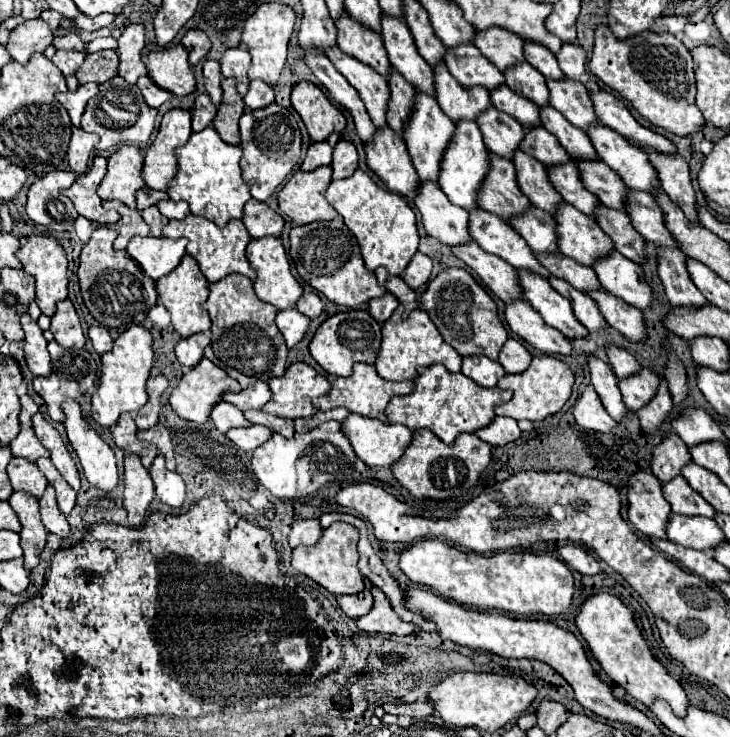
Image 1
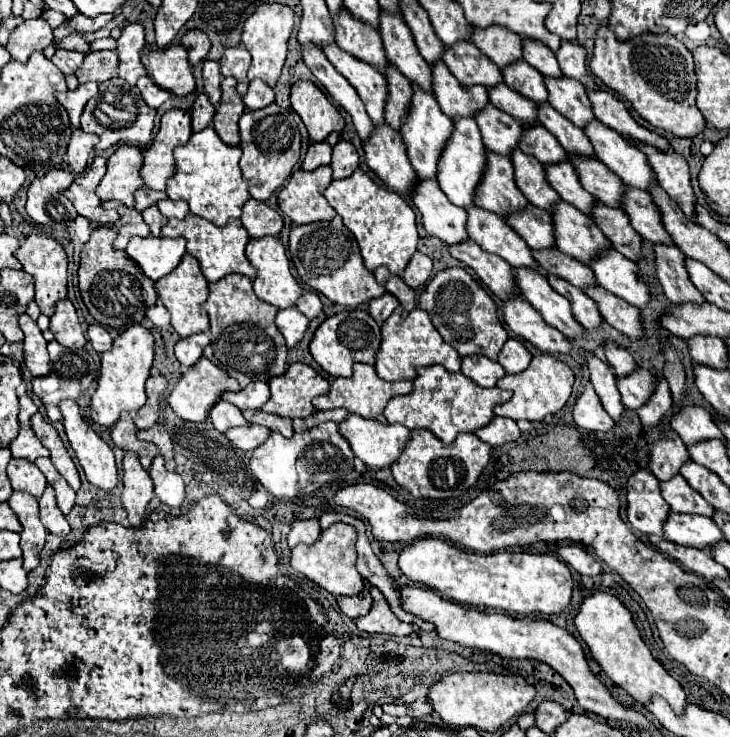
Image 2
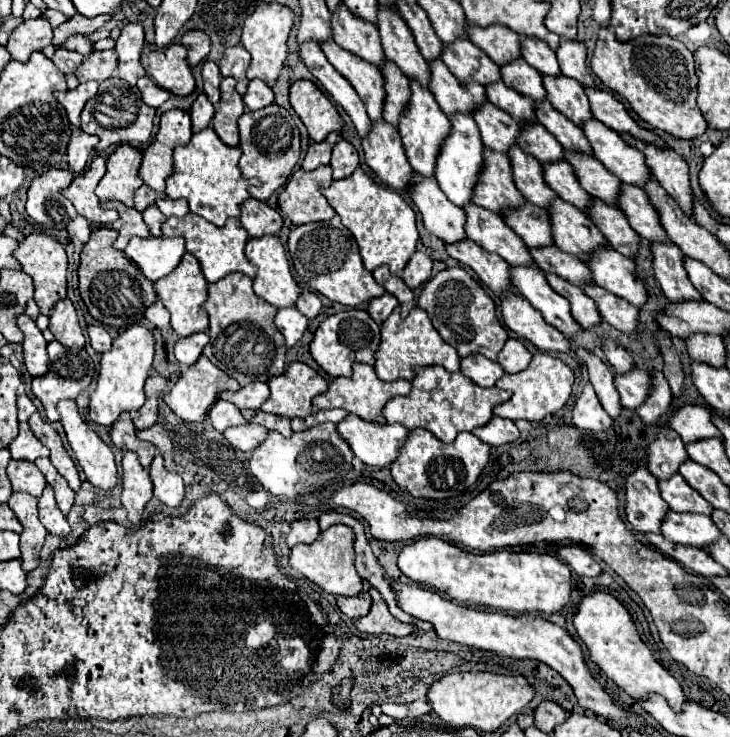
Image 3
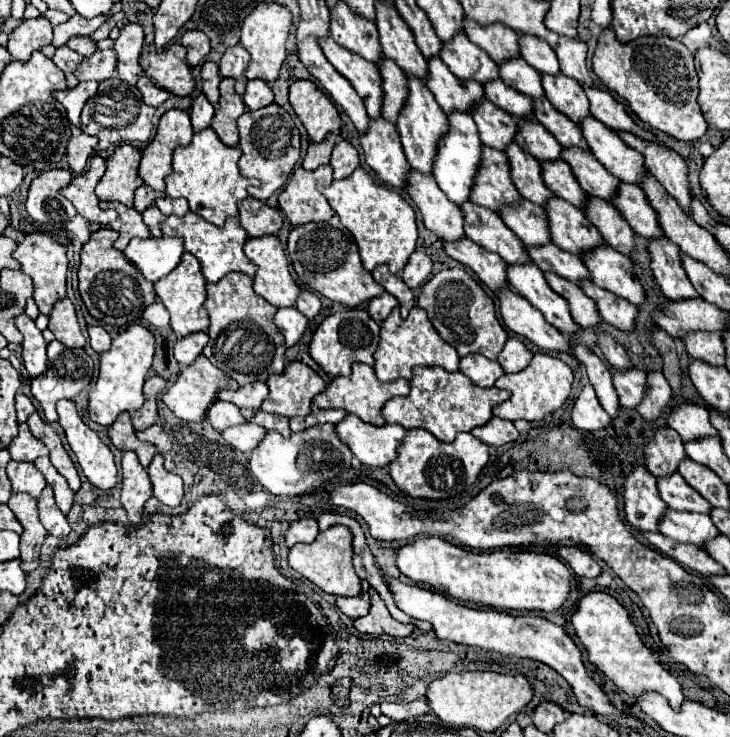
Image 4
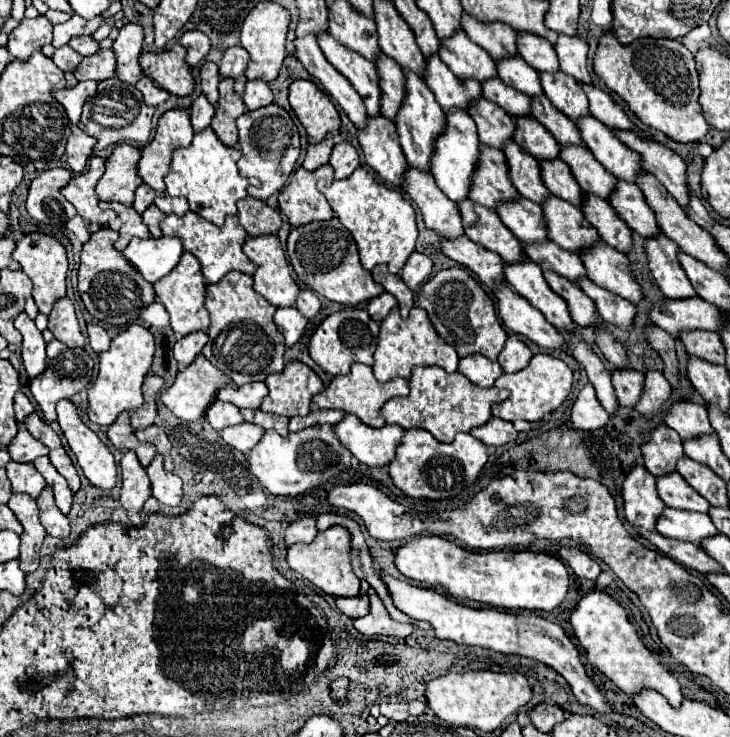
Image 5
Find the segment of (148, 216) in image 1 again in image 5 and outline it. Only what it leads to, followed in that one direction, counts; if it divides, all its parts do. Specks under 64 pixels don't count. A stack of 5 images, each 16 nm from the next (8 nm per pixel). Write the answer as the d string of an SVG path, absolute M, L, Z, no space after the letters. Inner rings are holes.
M152 204L150 208L146 208L146 212L142 214L142 218L144 218L144 224L148 226L150 234L152 234L154 238L160 238L160 236L162 236L162 232L160 232L160 222L164 220L164 214Z

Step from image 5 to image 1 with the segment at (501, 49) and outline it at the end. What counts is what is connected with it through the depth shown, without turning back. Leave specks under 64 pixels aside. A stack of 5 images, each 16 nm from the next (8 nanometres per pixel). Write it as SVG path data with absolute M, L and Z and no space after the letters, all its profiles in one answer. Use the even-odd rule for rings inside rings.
M488 28L486 32L476 32L474 44L500 72L514 68L524 62L524 40L514 32L504 32L504 28Z

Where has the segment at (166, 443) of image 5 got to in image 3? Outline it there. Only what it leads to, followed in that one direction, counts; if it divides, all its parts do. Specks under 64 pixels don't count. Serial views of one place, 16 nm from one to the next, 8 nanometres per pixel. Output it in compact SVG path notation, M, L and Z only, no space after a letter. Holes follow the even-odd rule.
M154 424L152 428L148 428L148 430L140 430L140 432L136 432L136 436L140 438L140 440L146 440L146 442L152 442L158 450L160 450L160 454L164 456L164 460L166 460L166 468L168 470L174 470L174 458L172 458L172 442L170 442L170 436L168 436L168 432L164 430L164 426L162 424Z

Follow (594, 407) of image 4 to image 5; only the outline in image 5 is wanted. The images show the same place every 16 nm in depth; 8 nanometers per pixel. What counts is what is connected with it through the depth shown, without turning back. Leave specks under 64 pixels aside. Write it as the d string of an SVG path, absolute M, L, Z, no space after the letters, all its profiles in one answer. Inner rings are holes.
M586 384L574 406L572 406L572 424L574 428L580 430L600 430L610 422L608 412L604 412L604 408L600 408L600 402L596 400L596 392L592 388L592 384Z

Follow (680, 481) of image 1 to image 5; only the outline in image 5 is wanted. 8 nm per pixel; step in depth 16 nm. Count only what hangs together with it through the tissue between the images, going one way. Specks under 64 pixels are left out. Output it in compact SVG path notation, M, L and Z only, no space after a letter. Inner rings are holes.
M672 472L668 476L658 478L658 496L676 510L690 510L690 512L708 512L710 504L704 500L688 482L678 474Z

